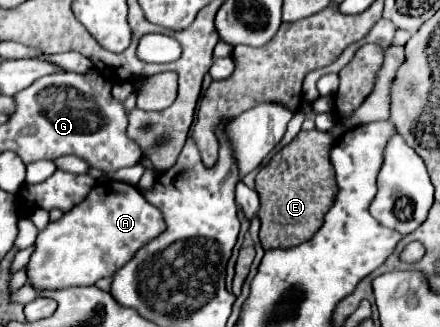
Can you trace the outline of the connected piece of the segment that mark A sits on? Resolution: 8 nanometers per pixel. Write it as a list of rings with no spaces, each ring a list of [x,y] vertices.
[[[113,180],[97,184],[81,204],[39,232],[35,242],[37,250],[27,264],[29,282],[37,288],[57,290],[91,286],[99,278],[111,278],[143,244],[147,244],[147,240],[159,236],[163,228],[163,214],[159,214],[135,186]]]

